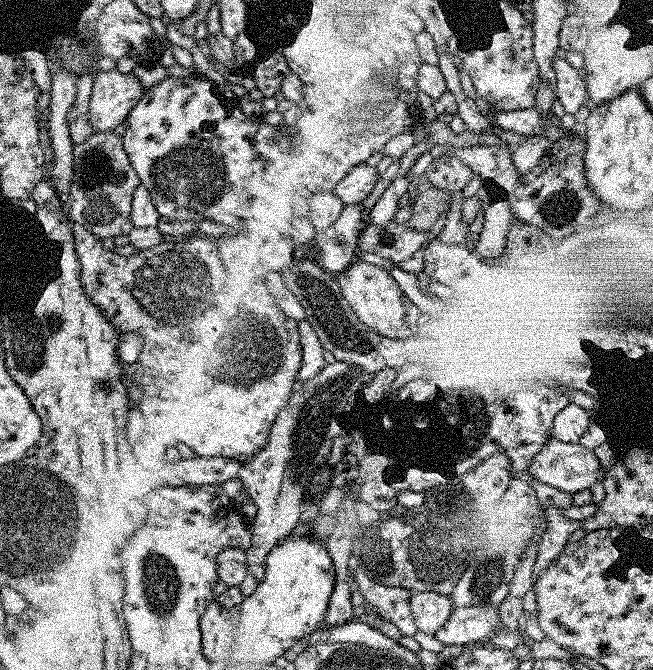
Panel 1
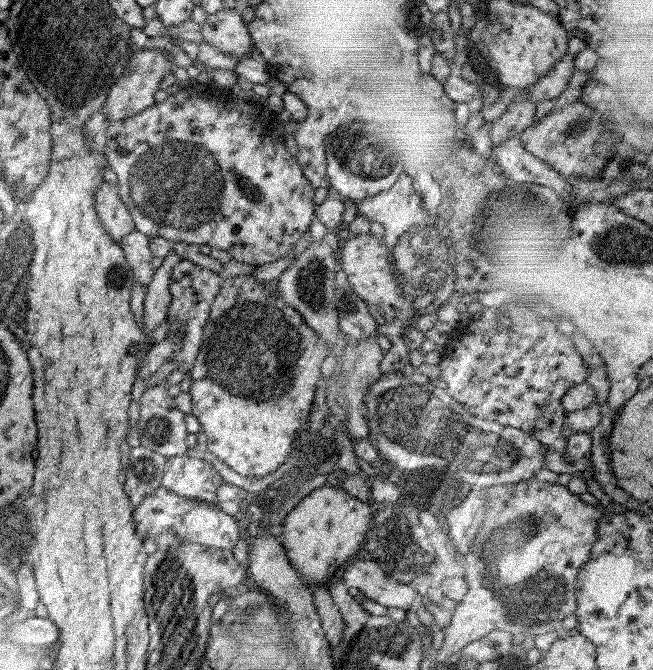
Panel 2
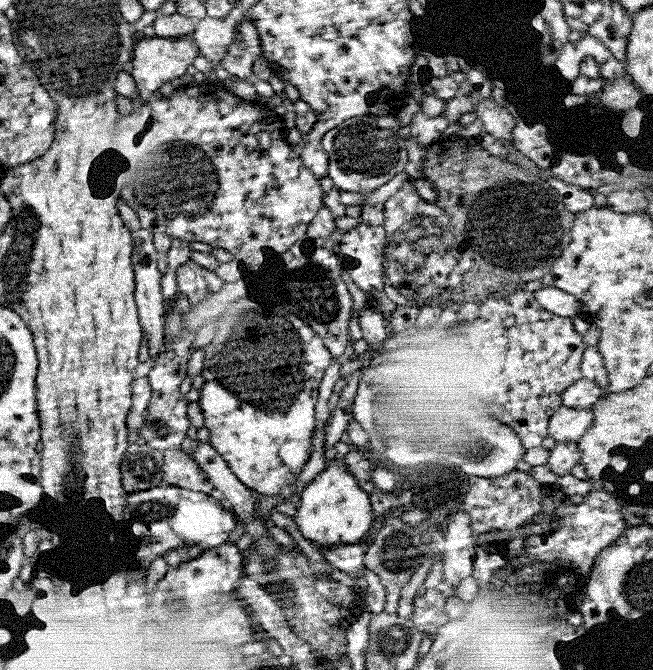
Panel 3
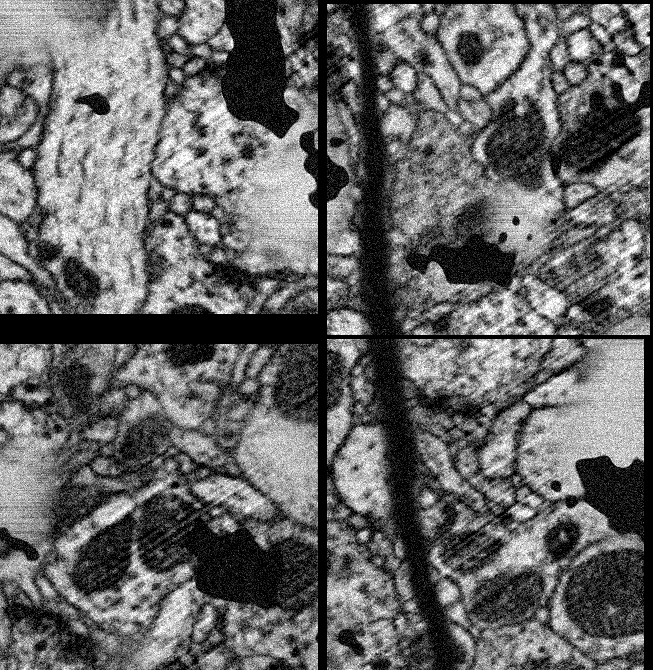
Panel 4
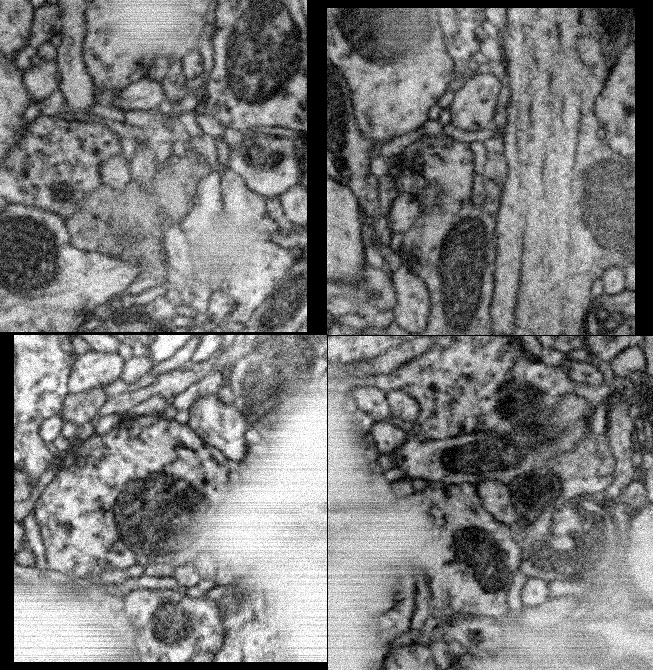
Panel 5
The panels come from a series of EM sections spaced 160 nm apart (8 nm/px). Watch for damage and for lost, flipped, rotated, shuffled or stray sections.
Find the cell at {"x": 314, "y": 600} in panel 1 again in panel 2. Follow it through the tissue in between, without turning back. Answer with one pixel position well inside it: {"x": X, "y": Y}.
{"x": 323, "y": 531}

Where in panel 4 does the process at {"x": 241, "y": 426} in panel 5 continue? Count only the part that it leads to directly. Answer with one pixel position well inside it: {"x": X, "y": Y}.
{"x": 207, "y": 6}

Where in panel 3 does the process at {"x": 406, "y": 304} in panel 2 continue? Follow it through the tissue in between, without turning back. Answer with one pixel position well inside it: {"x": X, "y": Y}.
{"x": 360, "y": 249}

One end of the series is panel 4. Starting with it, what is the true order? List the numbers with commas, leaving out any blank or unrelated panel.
4, 3, 2, 5, 1

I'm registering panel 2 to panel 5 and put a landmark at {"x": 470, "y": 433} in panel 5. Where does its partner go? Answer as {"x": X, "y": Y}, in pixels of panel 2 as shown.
{"x": 510, "y": 432}

